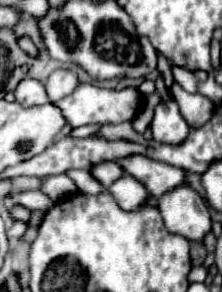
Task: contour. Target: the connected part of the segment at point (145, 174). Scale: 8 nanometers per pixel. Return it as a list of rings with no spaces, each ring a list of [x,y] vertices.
[[[131,154],[127,158],[121,158],[119,166],[123,166],[129,176],[139,180],[147,188],[147,192],[155,194],[157,198],[161,198],[175,186],[185,184],[185,170],[147,158],[143,154]]]

